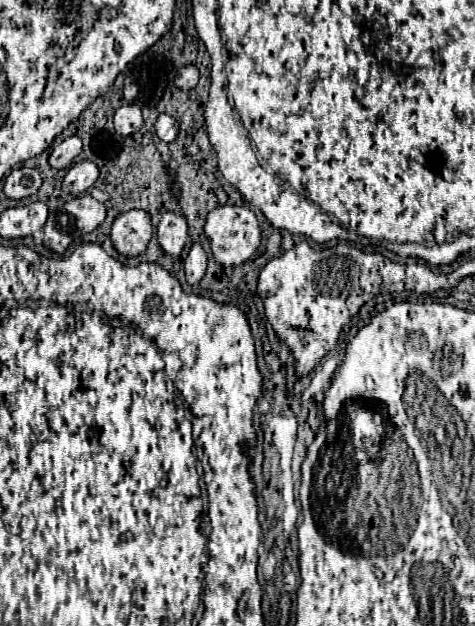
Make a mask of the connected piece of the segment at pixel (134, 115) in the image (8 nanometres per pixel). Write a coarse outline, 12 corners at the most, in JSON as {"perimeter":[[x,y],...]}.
{"perimeter":[[136,104],[114,112],[116,134],[130,136],[144,124]]}

